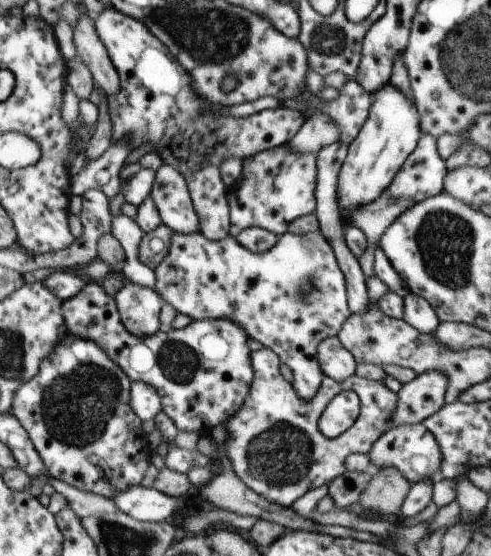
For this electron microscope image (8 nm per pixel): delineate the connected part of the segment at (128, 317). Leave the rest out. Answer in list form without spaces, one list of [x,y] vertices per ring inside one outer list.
[[[126,281],[114,300],[117,301],[122,324],[136,338],[146,338],[160,330],[159,316],[165,300],[154,287]]]

